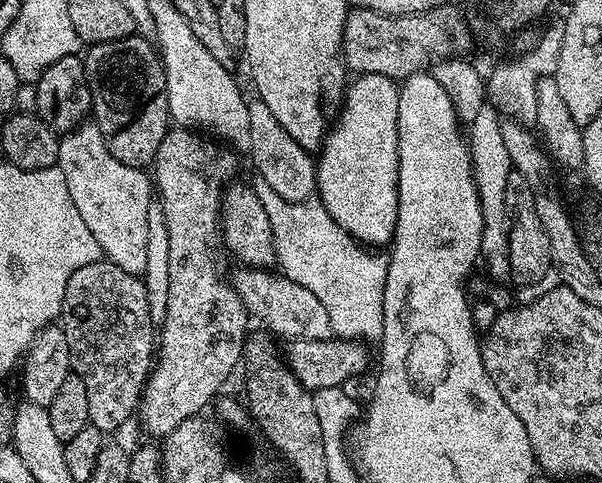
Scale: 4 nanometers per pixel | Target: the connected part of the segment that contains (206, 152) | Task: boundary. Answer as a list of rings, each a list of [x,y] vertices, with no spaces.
[[[172,128],[165,134],[162,144],[158,144],[158,152],[156,153],[156,160],[154,163],[154,190],[158,195],[160,193],[159,205],[164,211],[164,223],[166,224],[166,236],[170,240],[170,300],[166,300],[166,320],[163,326],[158,330],[158,353],[154,358],[154,365],[142,387],[142,393],[138,403],[138,419],[144,425],[144,430],[148,434],[153,434],[153,439],[160,440],[165,435],[171,433],[172,430],[178,428],[183,421],[188,418],[197,417],[201,413],[200,410],[212,397],[215,399],[221,393],[220,385],[227,380],[232,374],[232,369],[239,367],[242,362],[242,355],[244,353],[244,339],[250,333],[248,327],[248,314],[250,314],[249,307],[245,306],[240,294],[236,291],[235,285],[231,281],[228,282],[220,275],[220,270],[216,267],[216,254],[212,249],[215,248],[216,242],[218,246],[218,215],[221,213],[222,205],[220,206],[220,182],[224,182],[236,170],[237,155],[231,149],[219,150],[216,146],[207,146],[200,138],[195,138],[193,131],[188,128]]]

